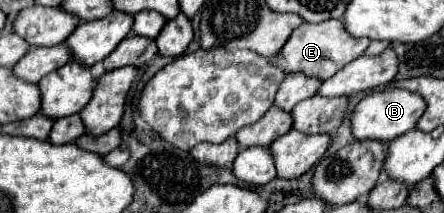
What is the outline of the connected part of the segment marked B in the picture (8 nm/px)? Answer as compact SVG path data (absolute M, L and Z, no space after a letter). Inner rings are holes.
M373 91L369 93L365 99L361 99L353 113L351 113L351 133L357 141L365 141L365 139L373 139L373 141L381 141L381 143L389 143L395 137L411 131L417 123L417 119L423 115L425 111L425 103L419 95L413 95L411 91Z

